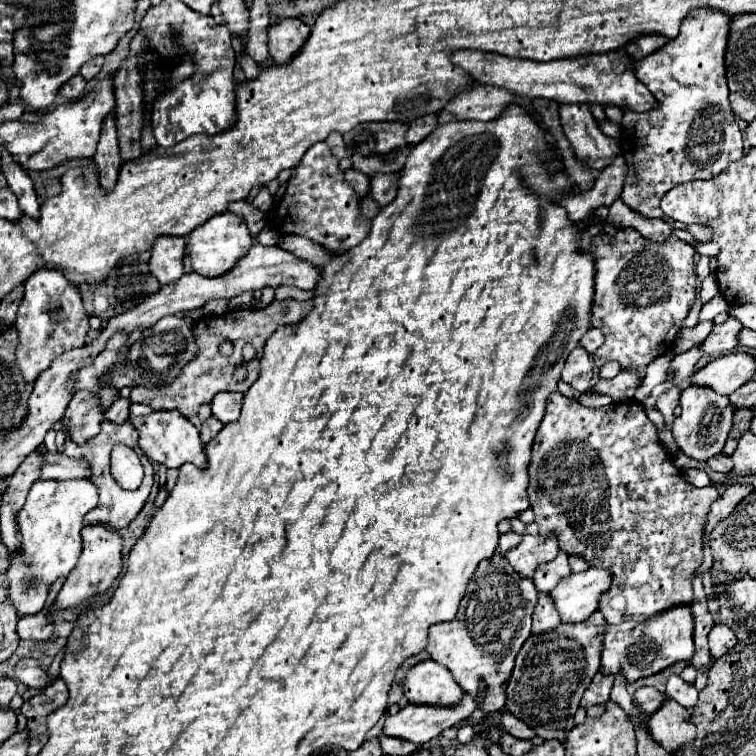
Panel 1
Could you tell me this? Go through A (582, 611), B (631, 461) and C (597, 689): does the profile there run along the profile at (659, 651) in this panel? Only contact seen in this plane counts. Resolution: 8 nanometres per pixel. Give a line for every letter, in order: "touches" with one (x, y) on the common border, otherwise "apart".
A: apart
B: touches (663, 610)
C: touches (606, 673)

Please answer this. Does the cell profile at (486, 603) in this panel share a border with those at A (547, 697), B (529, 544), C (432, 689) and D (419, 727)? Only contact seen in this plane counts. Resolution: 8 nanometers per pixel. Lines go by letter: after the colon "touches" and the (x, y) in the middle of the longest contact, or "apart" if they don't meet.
A: touches (511, 671)
B: touches (515, 568)
C: touches (449, 671)
D: touches (477, 691)

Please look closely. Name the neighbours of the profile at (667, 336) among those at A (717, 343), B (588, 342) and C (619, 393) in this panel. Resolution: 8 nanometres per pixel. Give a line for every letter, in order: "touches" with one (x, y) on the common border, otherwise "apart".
A: apart
B: touches (603, 340)
C: touches (632, 372)

